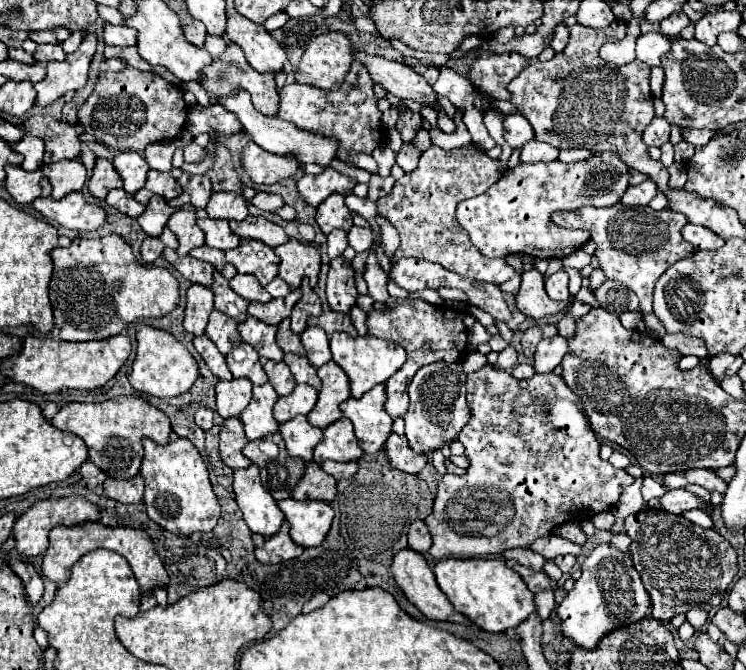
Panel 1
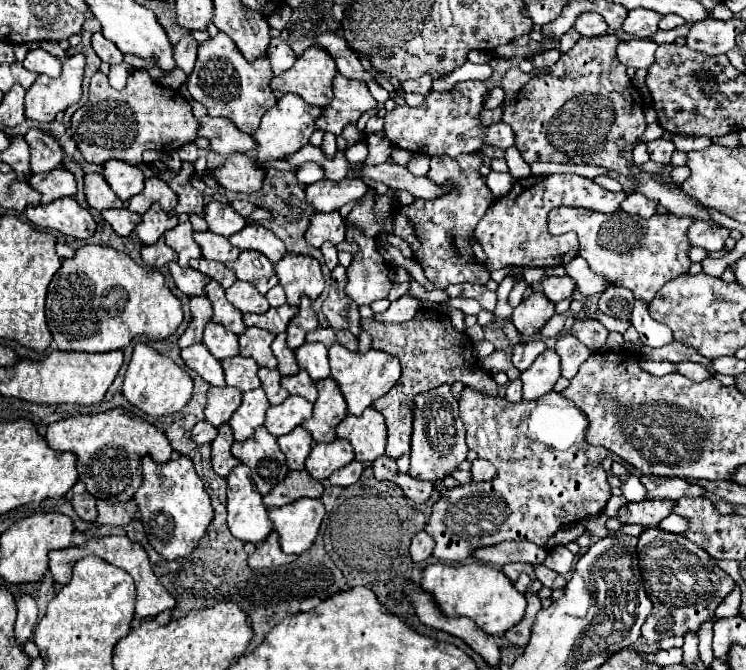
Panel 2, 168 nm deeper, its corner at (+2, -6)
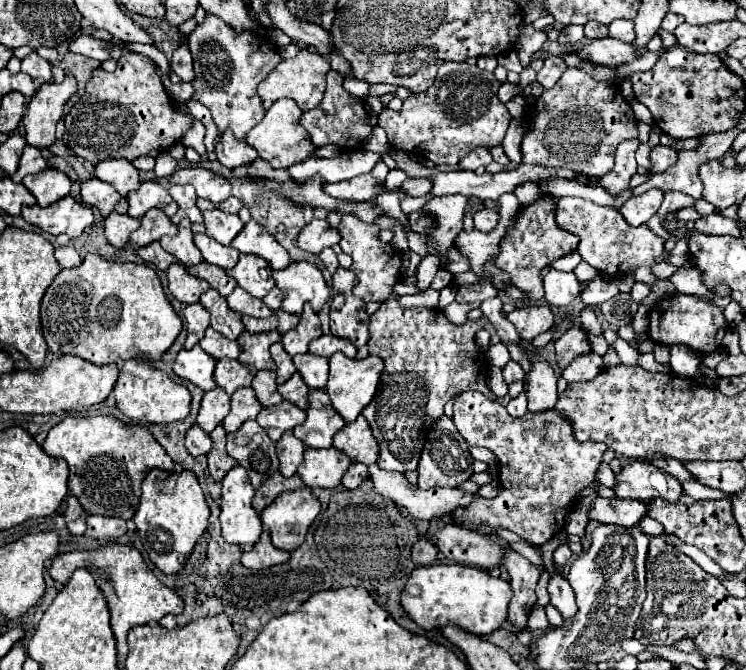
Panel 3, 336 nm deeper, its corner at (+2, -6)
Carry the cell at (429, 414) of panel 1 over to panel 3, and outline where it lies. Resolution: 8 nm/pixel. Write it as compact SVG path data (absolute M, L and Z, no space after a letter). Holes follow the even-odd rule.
M441 415L425 441L421 459L419 459L419 489L429 489L429 487L457 487L459 483L467 481L473 475L473 457L469 453L469 445L465 443L465 439L461 439L457 427L453 425L453 419L447 415Z

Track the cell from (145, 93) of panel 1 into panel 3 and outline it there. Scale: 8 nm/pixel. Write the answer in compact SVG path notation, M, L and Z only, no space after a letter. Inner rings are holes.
M125 51L113 73L107 73L101 67L93 71L81 101L65 117L63 141L93 165L103 159L119 157L135 161L151 151L167 151L171 145L179 143L191 127L193 117L177 109L175 101L167 95L155 63L147 55Z

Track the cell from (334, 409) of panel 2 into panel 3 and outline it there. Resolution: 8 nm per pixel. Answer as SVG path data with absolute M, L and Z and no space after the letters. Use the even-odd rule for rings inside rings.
M313 389L309 397L311 405L307 409L307 419L305 423L297 425L293 433L305 443L305 447L331 447L333 435L345 425L345 419L335 411L325 389Z

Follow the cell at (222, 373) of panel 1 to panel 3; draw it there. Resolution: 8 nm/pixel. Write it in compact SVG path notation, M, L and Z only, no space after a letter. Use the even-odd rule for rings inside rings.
M197 345L197 347L189 349L189 351L187 349L179 351L179 355L175 359L175 365L173 365L173 371L181 379L187 379L193 385L197 385L199 389L209 391L209 389L217 387L217 383L213 379L215 363L217 361Z

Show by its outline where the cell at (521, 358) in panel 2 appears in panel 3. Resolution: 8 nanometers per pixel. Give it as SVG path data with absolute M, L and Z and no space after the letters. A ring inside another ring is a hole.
M509 361L505 367L503 367L503 377L507 383L511 381L521 381L525 377L525 371L523 367L517 363L517 361Z

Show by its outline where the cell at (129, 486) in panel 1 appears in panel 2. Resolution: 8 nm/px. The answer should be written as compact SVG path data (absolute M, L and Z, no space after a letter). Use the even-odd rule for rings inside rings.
M133 499L127 501L127 503L121 503L121 505L109 505L105 501L99 501L97 503L97 519L95 519L95 523L123 527L135 517L135 513L137 513L137 505L135 505Z

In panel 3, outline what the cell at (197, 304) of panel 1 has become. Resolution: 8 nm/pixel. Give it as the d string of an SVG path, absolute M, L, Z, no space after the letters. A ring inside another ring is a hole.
M193 303L193 305L185 307L183 315L187 319L187 341L185 341L185 349L191 349L193 345L197 345L203 339L205 329L209 327L209 311L201 303Z

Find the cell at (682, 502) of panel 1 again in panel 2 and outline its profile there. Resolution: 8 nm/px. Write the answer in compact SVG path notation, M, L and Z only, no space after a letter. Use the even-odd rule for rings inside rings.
M645 499L639 503L627 503L619 509L617 519L625 523L639 523L639 525L657 525L663 517L667 517L673 509L673 501L669 499Z

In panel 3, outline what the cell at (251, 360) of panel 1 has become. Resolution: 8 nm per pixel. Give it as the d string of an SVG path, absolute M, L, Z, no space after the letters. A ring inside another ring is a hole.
M219 359L215 365L215 381L229 395L233 395L241 387L249 387L257 369L239 363L237 359Z

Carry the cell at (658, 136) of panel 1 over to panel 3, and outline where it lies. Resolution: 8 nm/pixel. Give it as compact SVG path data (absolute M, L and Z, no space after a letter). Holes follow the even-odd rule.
M657 145L651 149L651 165L655 173L663 173L667 167L671 167L677 161L677 151L673 147Z

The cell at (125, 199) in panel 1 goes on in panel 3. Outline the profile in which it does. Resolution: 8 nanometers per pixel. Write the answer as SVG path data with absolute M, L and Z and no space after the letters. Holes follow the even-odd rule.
M111 213L105 219L105 237L113 247L123 247L129 241L129 235L137 227L139 227L139 219L121 213Z

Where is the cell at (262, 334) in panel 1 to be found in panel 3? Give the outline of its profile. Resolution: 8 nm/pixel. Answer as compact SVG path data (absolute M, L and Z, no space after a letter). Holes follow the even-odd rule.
M243 331L237 339L239 347L241 347L241 355L239 361L245 365L253 365L257 369L275 369L275 361L271 359L269 347L271 343L279 341L281 335L279 333L249 333Z

